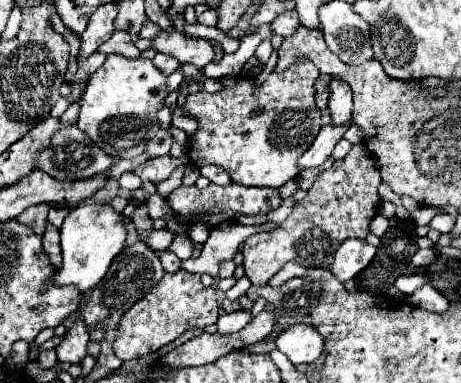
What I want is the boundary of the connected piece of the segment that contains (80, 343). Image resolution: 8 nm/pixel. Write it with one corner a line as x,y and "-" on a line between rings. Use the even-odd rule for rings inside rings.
78,319
64,335
62,343
56,347
58,361
66,363
80,363
86,357
86,345
88,345
88,327
82,319

